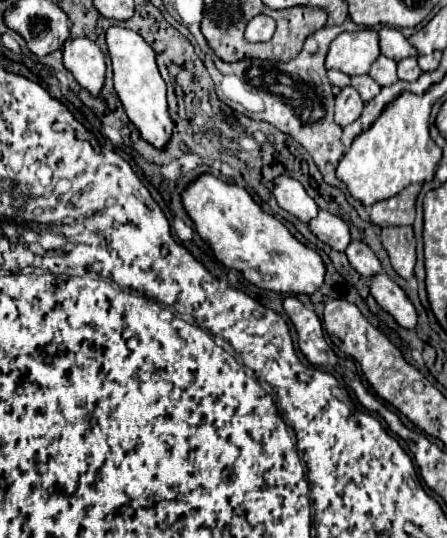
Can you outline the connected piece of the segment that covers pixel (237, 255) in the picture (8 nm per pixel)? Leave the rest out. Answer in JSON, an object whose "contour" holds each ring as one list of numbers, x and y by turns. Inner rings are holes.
{"contour":[[202,175,182,193,182,203,200,237,214,249,214,255,226,267,242,271,256,287,278,293,314,295,324,285,326,265,322,257,314,249,300,243,282,221,264,213,246,189,212,175],[262,273,272,275,272,281,264,281]]}

